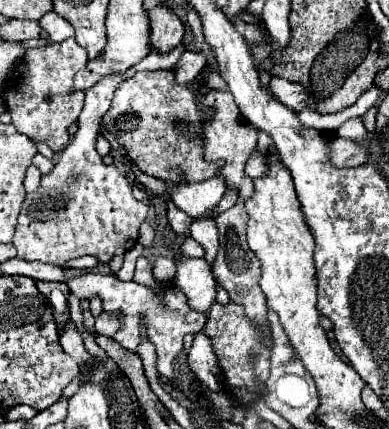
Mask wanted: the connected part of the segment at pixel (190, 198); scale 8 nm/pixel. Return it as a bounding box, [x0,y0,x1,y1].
[168,176,226,218]

